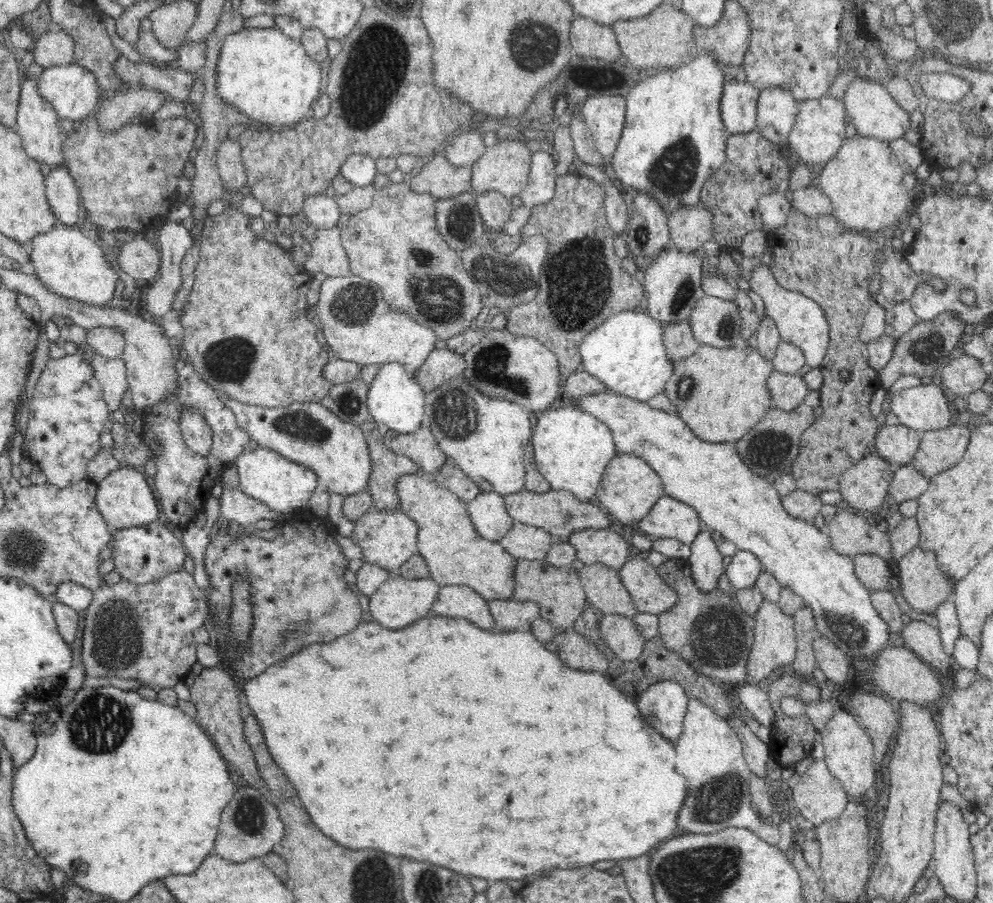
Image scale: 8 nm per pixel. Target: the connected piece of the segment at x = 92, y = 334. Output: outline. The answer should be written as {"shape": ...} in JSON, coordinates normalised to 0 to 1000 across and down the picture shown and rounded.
{"shape":[[[98,361],[87,365],[87,385],[107,396],[121,398],[125,390],[125,372],[115,362]]]}

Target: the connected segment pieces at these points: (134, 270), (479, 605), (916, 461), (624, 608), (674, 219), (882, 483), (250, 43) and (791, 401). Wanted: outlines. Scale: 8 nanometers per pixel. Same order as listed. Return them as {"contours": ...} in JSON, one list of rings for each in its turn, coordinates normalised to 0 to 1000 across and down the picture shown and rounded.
{"contours":[[[[137,259],[133,267],[117,278],[120,295],[135,309],[153,312],[161,299],[162,280],[156,266]]],[[[468,648],[446,649],[435,669],[434,680],[471,685],[490,699],[499,698],[491,667]]],[[[970,466],[952,475],[927,478],[925,496],[916,516],[935,532],[960,518],[973,502],[977,478],[978,472],[972,472]]],[[[606,623],[588,626],[582,631],[593,671],[603,673],[608,681],[640,680],[639,669],[627,649],[622,630]]],[[[687,227],[677,234],[673,241],[675,266],[685,279],[697,279],[715,264],[719,252],[717,234],[707,227]]],[[[879,501],[872,504],[859,517],[848,523],[845,528],[845,544],[848,553],[853,555],[855,560],[866,568],[881,567],[889,558],[895,539],[898,535],[901,523],[896,520],[896,513],[890,507],[882,505]]],[[[278,29],[244,32],[226,44],[220,61],[222,107],[259,137],[282,142],[302,136],[325,102],[327,72],[314,66],[301,44],[286,40]]],[[[779,410],[771,423],[778,452],[798,455],[806,450],[814,436],[814,427],[806,414],[796,415]]]]}

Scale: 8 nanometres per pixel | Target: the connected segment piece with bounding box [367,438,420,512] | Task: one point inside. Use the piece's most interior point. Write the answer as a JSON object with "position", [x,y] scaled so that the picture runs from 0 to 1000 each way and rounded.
{"position":[391,517]}

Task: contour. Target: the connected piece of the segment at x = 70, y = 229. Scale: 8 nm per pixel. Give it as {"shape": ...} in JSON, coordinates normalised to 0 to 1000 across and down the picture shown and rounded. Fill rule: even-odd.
{"shape":[[[58,247],[52,255],[34,261],[32,268],[29,270],[31,272],[31,290],[28,298],[38,305],[38,308],[40,308],[42,313],[44,313],[52,324],[83,333],[93,340],[108,339],[114,330],[117,312],[119,312],[120,307],[117,300],[109,293],[110,290],[106,288],[103,274],[99,272],[97,266],[91,265],[87,259],[84,259],[78,249]]]}

